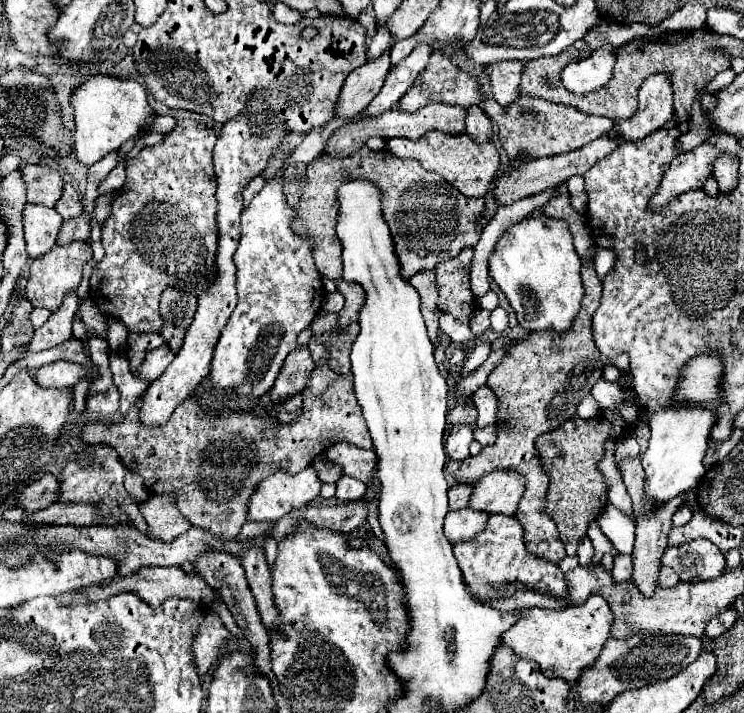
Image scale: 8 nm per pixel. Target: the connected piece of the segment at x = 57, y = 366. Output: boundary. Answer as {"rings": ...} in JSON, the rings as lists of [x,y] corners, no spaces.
{"rings":[[[54,361],[36,371],[36,381],[42,387],[74,387],[84,375],[88,375],[88,371],[76,363]]]}

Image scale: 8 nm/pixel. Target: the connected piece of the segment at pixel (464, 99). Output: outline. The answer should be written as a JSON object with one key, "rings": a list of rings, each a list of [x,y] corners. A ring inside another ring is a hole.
{"rings":[[[438,51],[438,53],[432,53],[428,67],[418,75],[418,79],[416,79],[414,85],[408,89],[408,93],[406,93],[392,109],[416,111],[416,109],[422,109],[428,101],[446,103],[446,105],[462,105],[462,107],[478,105],[478,103],[482,101],[480,83],[478,83],[470,73],[462,71],[454,61],[450,61],[448,55],[444,55],[444,53],[440,53],[440,51]]]}

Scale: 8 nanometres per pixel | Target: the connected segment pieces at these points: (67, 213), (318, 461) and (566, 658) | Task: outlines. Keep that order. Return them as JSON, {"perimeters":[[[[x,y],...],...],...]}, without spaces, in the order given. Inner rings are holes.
{"perimeters":[[[[64,183],[64,191],[62,191],[62,197],[58,199],[56,203],[56,211],[64,217],[64,219],[70,219],[70,217],[76,217],[82,213],[82,203],[80,203],[80,195],[76,193],[76,189],[68,183]]],[[[316,457],[314,459],[314,467],[318,469],[318,477],[324,483],[336,483],[342,477],[342,467],[334,465],[330,459],[326,457]]],[[[590,595],[582,605],[560,609],[520,607],[516,623],[502,633],[502,643],[508,645],[516,657],[538,663],[546,677],[576,681],[582,669],[586,665],[592,665],[592,661],[598,657],[602,645],[610,637],[612,621],[614,615],[602,595]]]]}

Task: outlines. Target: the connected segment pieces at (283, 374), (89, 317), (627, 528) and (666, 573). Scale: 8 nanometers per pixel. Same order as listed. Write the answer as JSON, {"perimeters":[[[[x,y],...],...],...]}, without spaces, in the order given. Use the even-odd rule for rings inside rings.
{"perimeters":[[[[300,347],[292,351],[290,357],[286,357],[274,387],[270,389],[270,405],[282,405],[292,395],[302,393],[310,379],[312,369],[314,369],[314,361],[308,347]]],[[[90,297],[80,303],[80,311],[76,313],[76,317],[86,325],[90,333],[106,337],[106,317]]],[[[608,505],[598,515],[596,521],[602,527],[602,533],[614,543],[618,553],[622,553],[622,555],[632,553],[632,547],[634,547],[634,521],[632,519],[628,519],[614,505]]],[[[662,567],[662,569],[660,569],[658,579],[660,579],[660,585],[662,585],[662,587],[672,587],[674,583],[678,583],[678,581],[680,581],[680,579],[678,579],[678,575],[676,575],[670,567]]]]}

